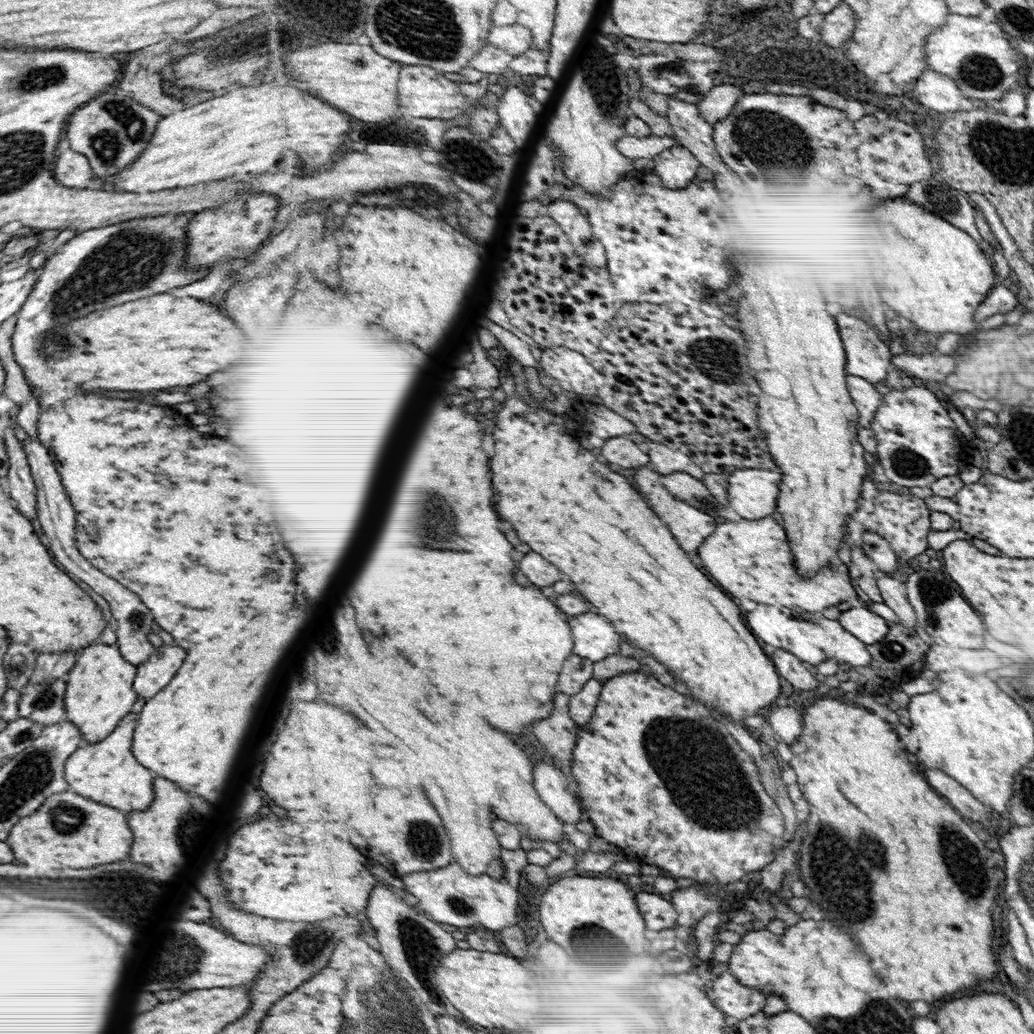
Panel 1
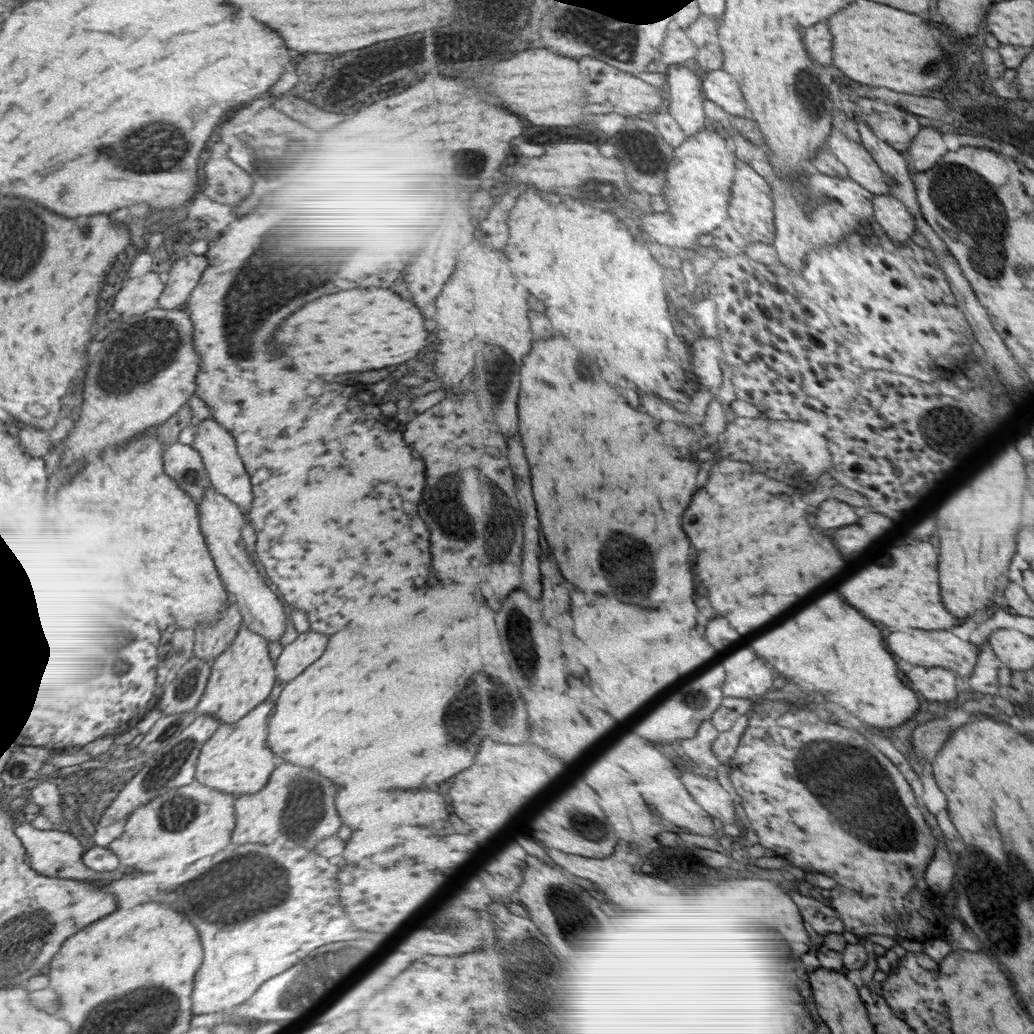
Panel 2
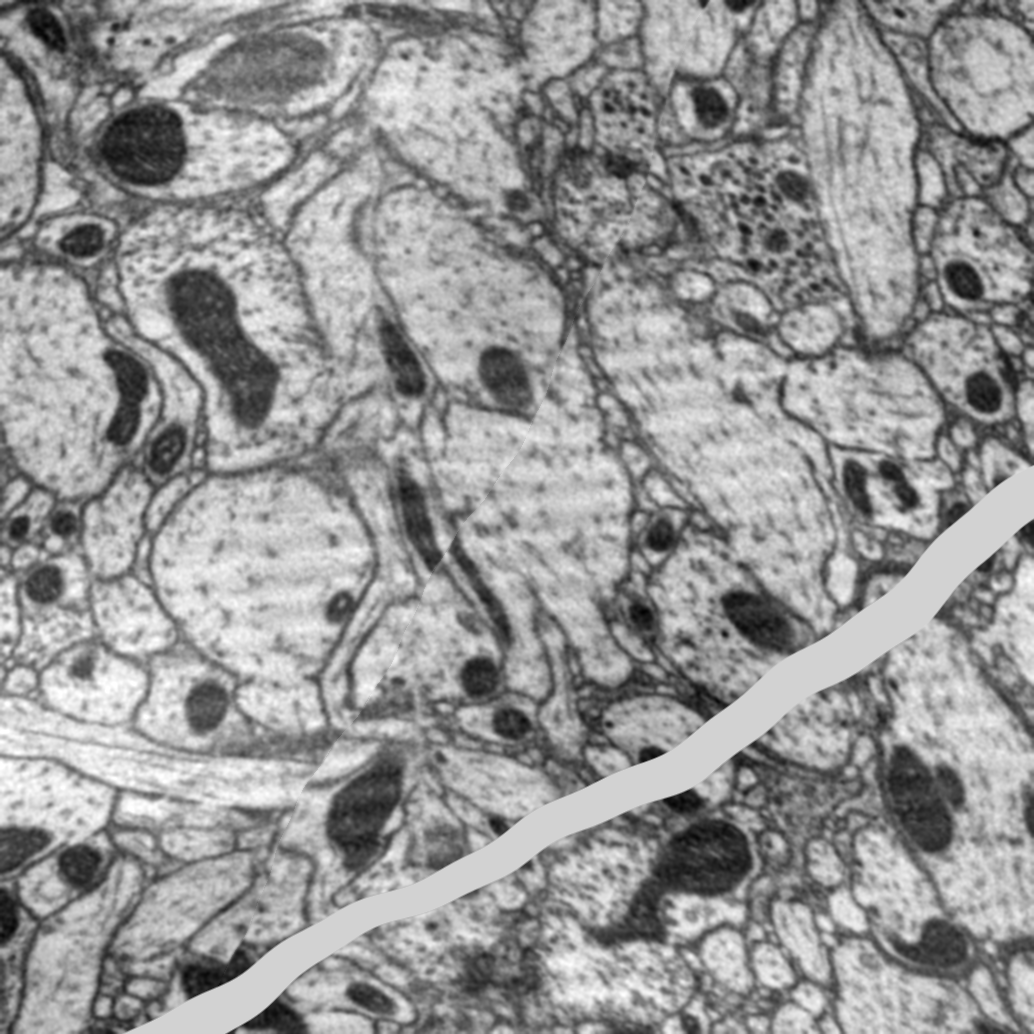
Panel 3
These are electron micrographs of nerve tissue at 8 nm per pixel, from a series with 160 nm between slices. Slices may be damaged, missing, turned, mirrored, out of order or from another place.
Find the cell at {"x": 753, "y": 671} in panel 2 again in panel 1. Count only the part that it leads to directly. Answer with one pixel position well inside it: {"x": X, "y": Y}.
{"x": 599, "y": 640}

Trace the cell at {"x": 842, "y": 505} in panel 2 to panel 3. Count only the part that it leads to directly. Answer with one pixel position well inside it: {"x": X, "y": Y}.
{"x": 691, "y": 286}

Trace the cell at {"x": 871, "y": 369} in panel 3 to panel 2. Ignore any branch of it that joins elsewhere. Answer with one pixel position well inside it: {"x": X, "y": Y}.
{"x": 900, "y": 585}

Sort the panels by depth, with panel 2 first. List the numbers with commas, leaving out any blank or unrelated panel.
2, 1, 3

